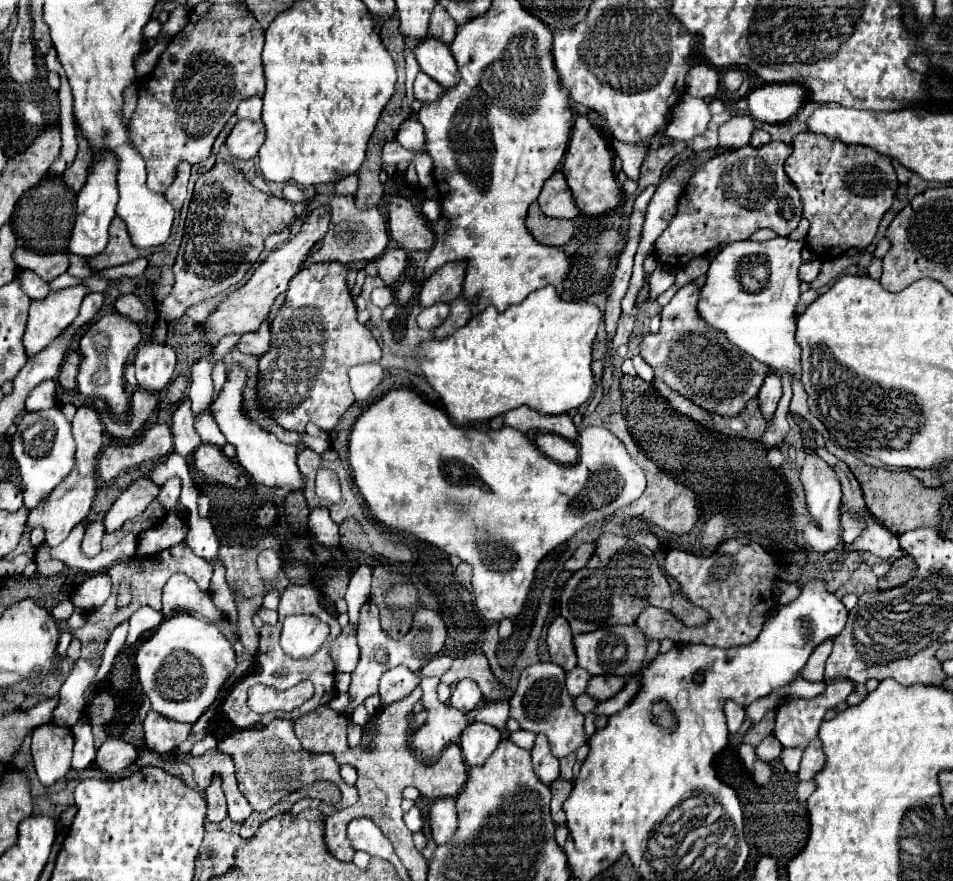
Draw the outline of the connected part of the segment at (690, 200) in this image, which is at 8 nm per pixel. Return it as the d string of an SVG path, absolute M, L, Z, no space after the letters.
M770 142L760 148L744 146L740 150L726 150L706 162L688 182L684 194L678 200L678 210L672 224L660 234L654 246L654 254L662 264L684 268L692 258L704 256L716 244L730 244L736 240L748 240L756 230L770 228L778 236L788 236L802 220L802 204L796 186L784 172L784 162L792 154L792 148L784 142Z

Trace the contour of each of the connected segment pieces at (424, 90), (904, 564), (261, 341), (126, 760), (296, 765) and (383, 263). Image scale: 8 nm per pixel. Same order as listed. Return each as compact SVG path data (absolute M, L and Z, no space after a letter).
M418 72L416 80L414 80L414 96L420 102L432 102L442 94L442 86L438 82L434 82L432 78L428 78L424 72Z
M908 554L900 556L900 558L896 558L892 562L892 568L888 570L888 574L878 580L878 588L880 590L888 590L888 588L902 586L914 576L914 572L916 572L916 562Z
M264 320L264 326L260 326L260 330L256 332L248 332L242 334L240 342L238 342L238 350L244 354L252 354L252 356L262 356L264 350L268 350L268 342L270 342L270 332L268 332L270 320Z
M110 736L104 740L104 744L98 748L96 754L96 766L106 770L106 772L120 772L124 768L128 768L132 762L136 762L138 752L132 744L124 742L118 736Z
M274 718L264 728L240 730L240 732L224 738L218 744L218 750L226 752L234 758L240 792L246 796L246 800L250 802L250 806L256 812L266 812L276 802L280 802L286 794L292 794L292 792L300 790L302 786L314 784L318 780L334 782L334 784L338 784L338 788L342 792L342 800L334 808L330 808L330 814L334 814L342 808L348 808L358 800L356 788L342 782L342 778L338 774L340 766L338 766L338 762L332 754L308 754L300 746L300 740L294 734L294 722L292 720Z
M388 248L380 258L374 260L378 276L386 282L386 286L394 284L406 268L406 252L402 248Z

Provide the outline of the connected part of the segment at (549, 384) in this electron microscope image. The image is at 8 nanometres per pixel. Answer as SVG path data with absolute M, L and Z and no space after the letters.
M544 286L534 290L534 294L528 294L524 302L508 306L504 312L498 312L494 306L484 308L448 338L430 338L420 342L416 358L424 378L440 394L446 410L458 426L490 420L524 404L544 414L562 414L582 406L592 394L594 374L590 370L590 350L600 322L602 310L596 304L564 300L556 294L554 286Z

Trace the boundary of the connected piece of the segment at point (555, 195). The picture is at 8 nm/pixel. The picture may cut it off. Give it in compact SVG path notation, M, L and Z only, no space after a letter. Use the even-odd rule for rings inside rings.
M556 170L544 182L542 192L538 196L538 204L540 204L540 210L548 214L548 218L574 218L580 214L560 170Z

